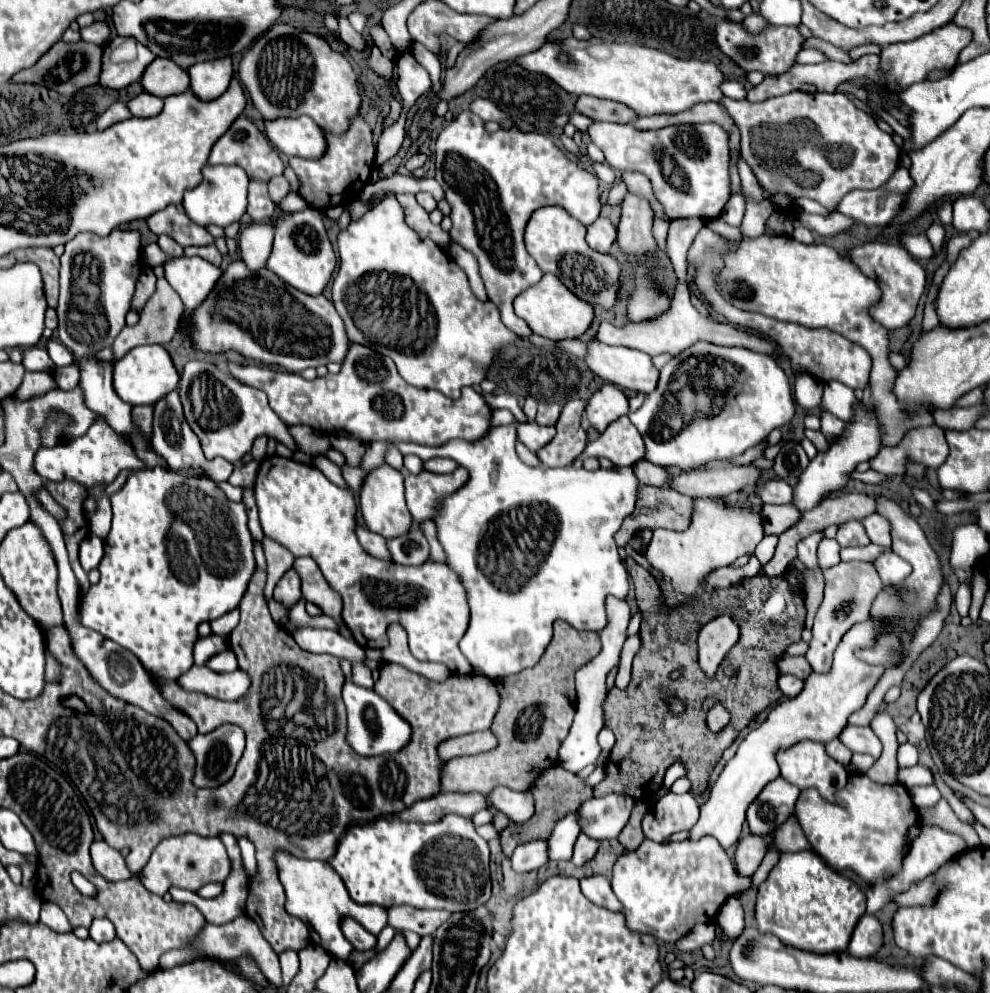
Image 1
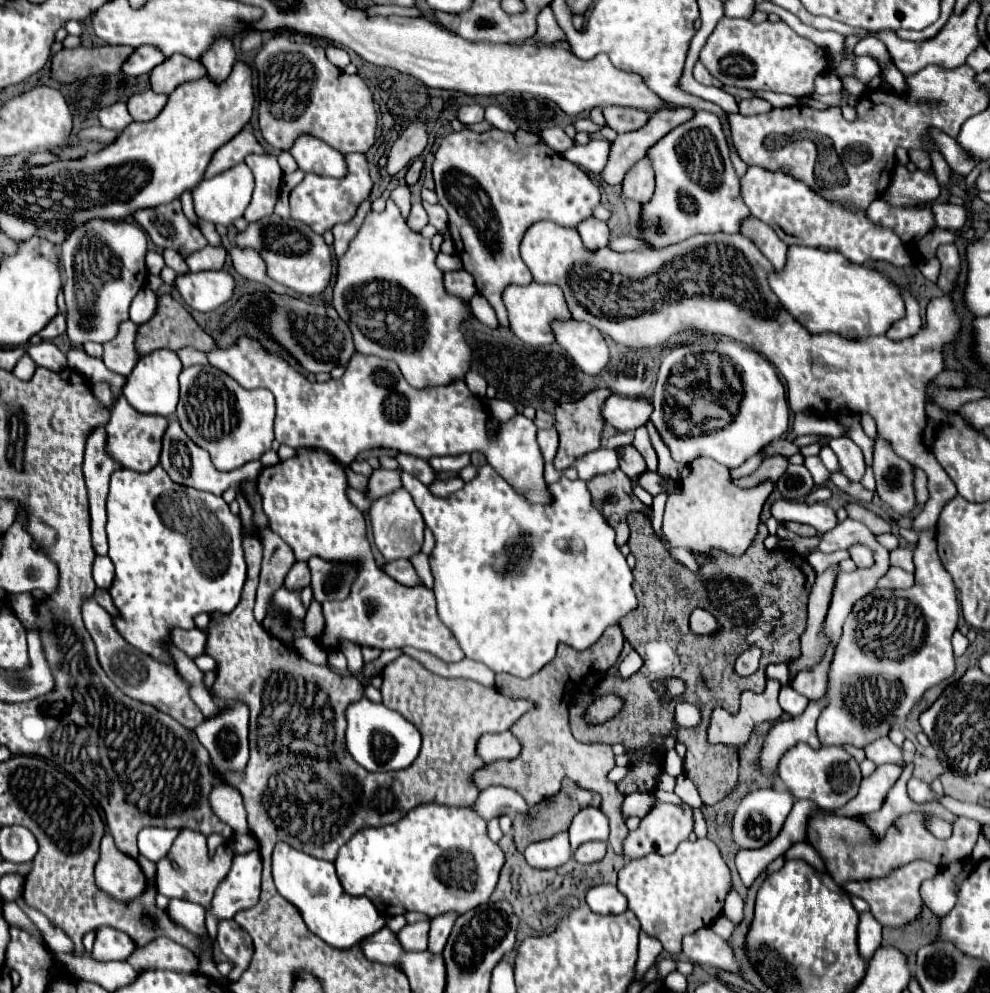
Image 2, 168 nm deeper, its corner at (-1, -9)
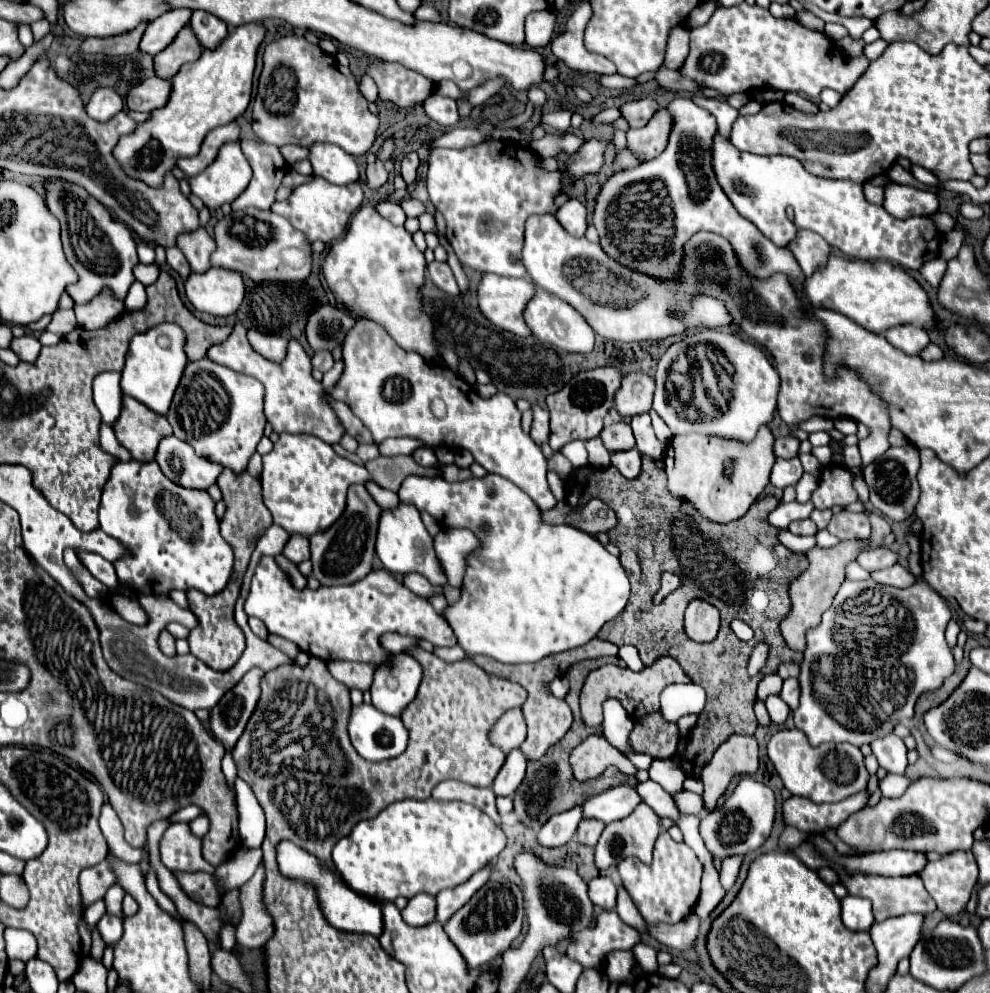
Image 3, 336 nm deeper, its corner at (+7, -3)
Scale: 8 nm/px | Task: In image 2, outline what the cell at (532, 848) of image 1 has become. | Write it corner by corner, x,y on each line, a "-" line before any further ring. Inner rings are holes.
563,831
559,835
553,835
551,839
531,843
525,849
525,859
529,865
537,869
551,869
551,867
561,867
573,857
571,843
569,843
569,833

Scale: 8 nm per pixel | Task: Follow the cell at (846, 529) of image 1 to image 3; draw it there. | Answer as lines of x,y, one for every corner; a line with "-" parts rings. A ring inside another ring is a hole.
877,547
877,549
869,549
869,551
861,551
857,555
857,563
861,567
865,567
867,571
877,571
877,569
885,569
885,567
891,567
893,563
897,563
897,555
893,551
889,551
887,547

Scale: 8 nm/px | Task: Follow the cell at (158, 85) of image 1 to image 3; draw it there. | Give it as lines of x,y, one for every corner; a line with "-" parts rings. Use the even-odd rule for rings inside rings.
185,27
179,31
171,45
167,45
161,53
155,55
155,75
161,79
171,79
181,69
181,65
195,63
201,53
203,49
195,39
191,27

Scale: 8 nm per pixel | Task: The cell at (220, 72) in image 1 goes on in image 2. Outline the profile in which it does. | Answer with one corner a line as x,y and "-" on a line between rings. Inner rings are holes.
215,37
211,47
203,53
201,63
207,67
207,75
213,81
223,81
229,77
235,63
235,49
229,37

